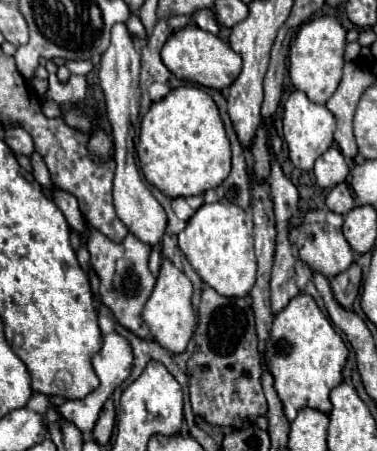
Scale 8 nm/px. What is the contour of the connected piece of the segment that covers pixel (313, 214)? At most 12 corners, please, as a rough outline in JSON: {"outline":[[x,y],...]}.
{"outline":[[306,211],[294,247],[314,271],[336,277],[354,263],[342,215]]}

